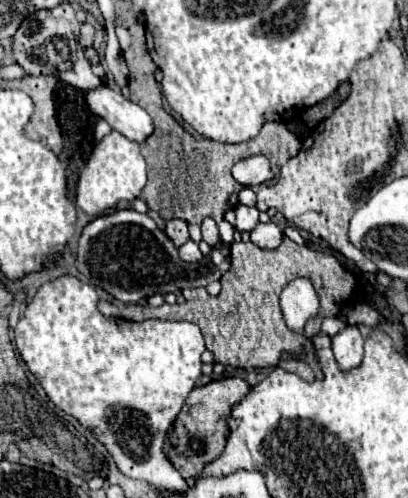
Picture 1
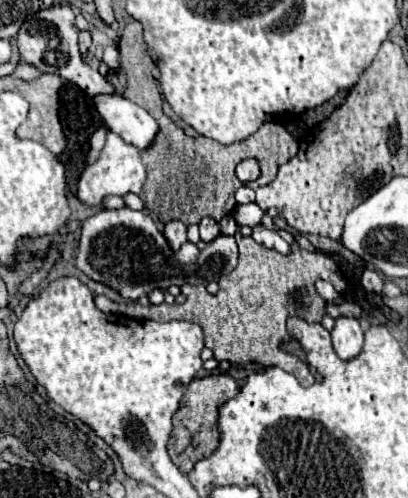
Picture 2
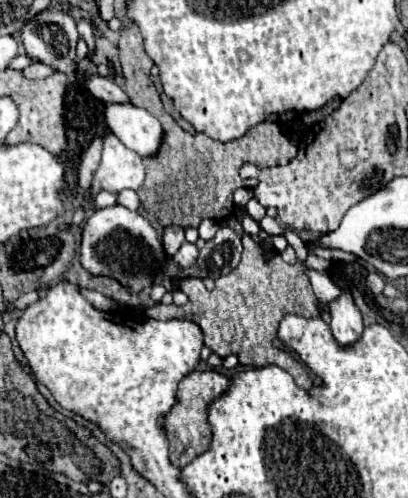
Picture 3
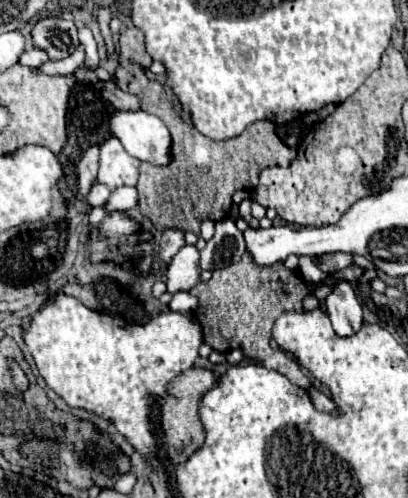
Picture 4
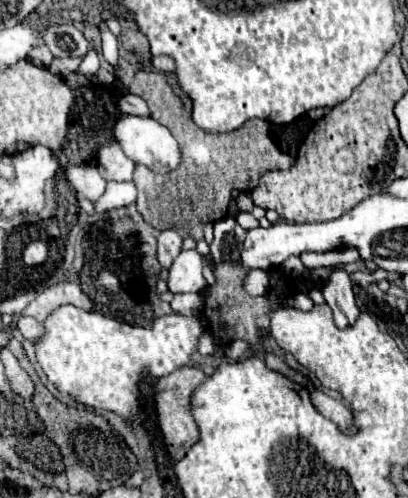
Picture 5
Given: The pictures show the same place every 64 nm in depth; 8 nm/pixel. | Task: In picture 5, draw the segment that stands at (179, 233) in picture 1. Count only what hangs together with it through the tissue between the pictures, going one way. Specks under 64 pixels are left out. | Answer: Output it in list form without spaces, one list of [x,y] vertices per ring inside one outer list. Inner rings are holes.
[[[164,230],[158,236],[158,260],[162,268],[170,268],[182,250],[182,236],[176,230]]]

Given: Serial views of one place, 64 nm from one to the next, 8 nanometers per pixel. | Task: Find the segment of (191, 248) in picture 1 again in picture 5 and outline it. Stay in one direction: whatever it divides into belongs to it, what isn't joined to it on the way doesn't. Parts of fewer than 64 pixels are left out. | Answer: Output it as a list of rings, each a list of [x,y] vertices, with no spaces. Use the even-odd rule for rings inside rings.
[[[182,250],[178,254],[178,258],[174,260],[174,264],[170,266],[168,290],[174,294],[176,292],[198,292],[206,284],[204,276],[202,276],[202,268],[204,268],[204,258],[196,250]],[[180,282],[186,282],[186,284],[182,284],[186,288],[180,290]]]

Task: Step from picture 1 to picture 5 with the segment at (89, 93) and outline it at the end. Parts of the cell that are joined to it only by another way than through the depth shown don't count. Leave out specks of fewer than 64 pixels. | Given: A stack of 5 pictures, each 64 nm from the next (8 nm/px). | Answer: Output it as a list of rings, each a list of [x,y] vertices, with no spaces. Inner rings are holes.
[[[128,114],[120,116],[114,126],[114,136],[130,160],[134,160],[136,164],[144,164],[158,174],[172,172],[180,162],[180,150],[176,138],[170,134],[166,126],[162,126],[152,116],[128,116]]]

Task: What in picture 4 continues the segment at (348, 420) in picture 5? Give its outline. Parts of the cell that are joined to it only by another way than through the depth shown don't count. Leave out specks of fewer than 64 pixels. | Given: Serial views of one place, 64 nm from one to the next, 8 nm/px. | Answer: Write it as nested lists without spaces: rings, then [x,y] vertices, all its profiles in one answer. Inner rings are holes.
[[[310,388],[308,390],[310,392],[310,398],[312,398],[312,402],[314,402],[314,406],[318,408],[318,410],[326,410],[326,412],[336,412],[336,404],[326,396],[326,394],[322,394],[322,392],[318,392],[316,388]]]

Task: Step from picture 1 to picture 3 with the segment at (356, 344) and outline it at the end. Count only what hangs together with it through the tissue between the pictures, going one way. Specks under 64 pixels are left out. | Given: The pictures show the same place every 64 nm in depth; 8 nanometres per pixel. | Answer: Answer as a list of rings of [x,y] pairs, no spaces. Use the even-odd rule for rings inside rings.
[[[342,292],[338,300],[330,302],[330,316],[332,316],[332,322],[330,322],[332,334],[342,348],[352,346],[360,340],[362,330],[364,330],[362,316],[350,292]]]

